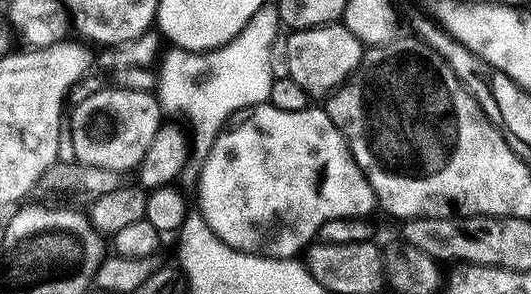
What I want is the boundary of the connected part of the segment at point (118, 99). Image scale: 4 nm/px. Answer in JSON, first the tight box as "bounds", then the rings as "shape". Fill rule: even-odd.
{"bounds":[70,89,161,171],"shape":[[[99,89],[79,101],[75,110],[70,110],[71,145],[75,148],[73,155],[76,162],[91,164],[93,167],[109,168],[118,171],[131,171],[142,161],[145,151],[149,151],[149,143],[153,143],[153,135],[157,135],[161,124],[161,106],[150,92],[142,93],[136,89]]]}

